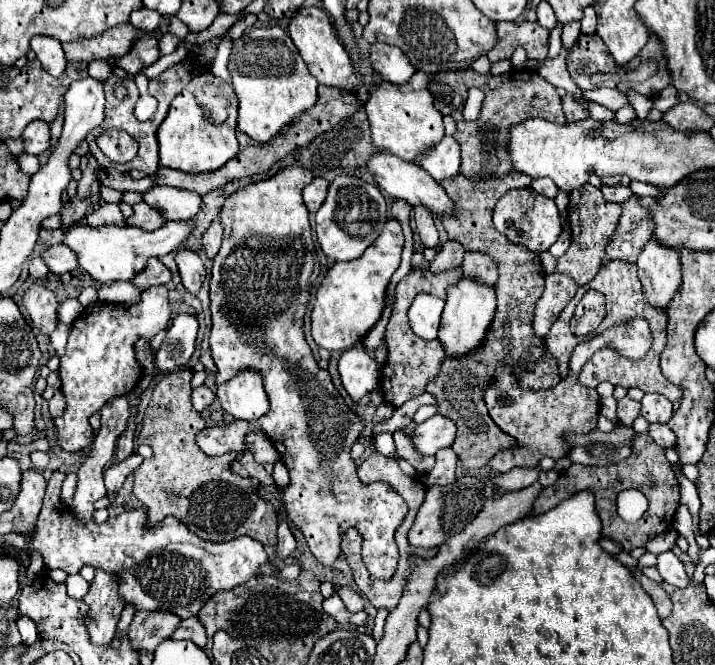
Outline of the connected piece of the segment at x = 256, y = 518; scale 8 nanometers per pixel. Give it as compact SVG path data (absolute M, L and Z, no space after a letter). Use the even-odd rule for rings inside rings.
M190 370L166 374L156 384L152 402L140 424L138 444L146 444L154 450L154 456L144 460L134 472L134 494L148 508L148 526L156 526L172 514L182 524L190 526L196 536L208 542L250 536L264 546L276 546L276 510L270 502L258 496L256 478L242 478L230 470L236 452L212 458L198 448L196 430L202 430L206 422L192 408L190 380Z

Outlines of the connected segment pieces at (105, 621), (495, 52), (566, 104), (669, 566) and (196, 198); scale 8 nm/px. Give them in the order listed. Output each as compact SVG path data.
M96 570L96 576L84 602L90 606L88 632L92 642L98 646L108 646L116 634L120 612L124 608L124 600L120 600L116 580L112 580L108 572Z
M528 20L518 24L498 22L496 32L498 32L498 42L488 52L490 62L510 60L512 52L520 46L526 50L526 56L532 60L544 60L548 56L548 30L536 22L528 22Z
M566 94L562 98L562 108L564 108L564 114L566 114L566 122L576 122L576 120L588 118L586 106L580 104L580 102L576 102L572 94Z
M662 552L658 554L658 564L656 564L660 576L664 582L676 586L676 588L686 588L690 584L690 578L686 574L686 568L680 558L674 556L674 552Z
M152 186L142 194L142 200L148 206L160 210L166 220L188 220L194 218L202 208L200 194L170 186Z

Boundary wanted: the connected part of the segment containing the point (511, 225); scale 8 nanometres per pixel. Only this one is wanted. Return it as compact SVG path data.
M532 188L506 192L494 208L494 224L510 242L522 244L536 254L546 252L558 240L558 236L562 232L560 216L558 216L558 208L556 208L554 200L534 192Z

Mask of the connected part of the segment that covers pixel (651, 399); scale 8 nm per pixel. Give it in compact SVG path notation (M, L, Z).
M646 394L642 398L640 416L644 416L650 424L652 422L666 424L672 418L672 402L660 394Z

